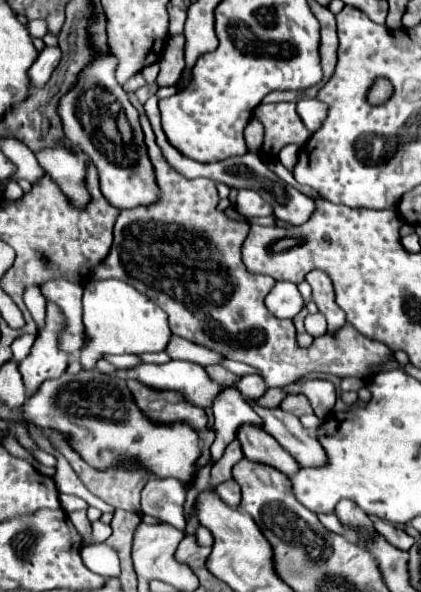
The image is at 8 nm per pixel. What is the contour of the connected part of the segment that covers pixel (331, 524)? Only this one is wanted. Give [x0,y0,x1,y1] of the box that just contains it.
[320,514,352,538]

